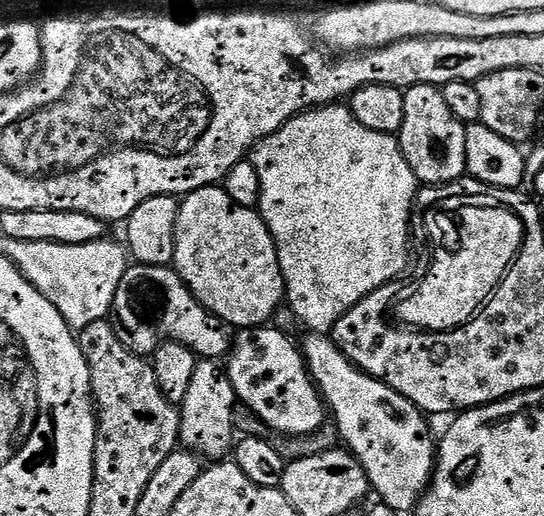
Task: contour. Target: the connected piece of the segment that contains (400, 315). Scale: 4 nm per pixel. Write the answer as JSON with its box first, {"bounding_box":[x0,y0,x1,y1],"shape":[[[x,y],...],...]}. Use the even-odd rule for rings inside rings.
{"bounding_box":[394,190,524,332],"shape":[[[432,190],[428,195],[424,192],[427,191],[417,193],[417,205],[419,207],[428,205],[422,220],[432,231],[440,231],[440,242],[426,276],[410,296],[395,303],[394,316],[396,312],[395,319],[401,325],[414,330],[449,332],[468,324],[496,291],[524,244],[524,223],[508,208],[499,205],[474,202],[463,204],[463,200],[458,197],[451,198],[446,190]]]}

